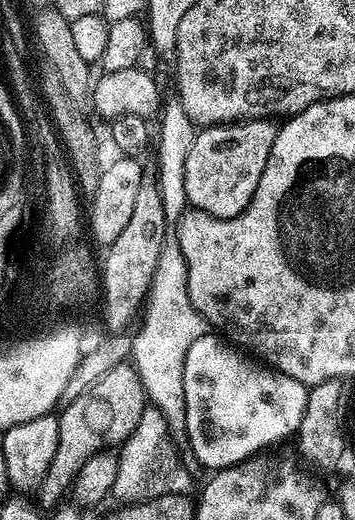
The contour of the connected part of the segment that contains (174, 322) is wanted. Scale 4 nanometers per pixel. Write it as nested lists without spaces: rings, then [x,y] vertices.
[[[166,235],[161,246],[151,286],[145,296],[143,311],[136,328],[137,333],[133,332],[131,336],[131,363],[143,382],[146,401],[156,407],[166,420],[172,443],[177,446],[188,445],[189,436],[185,433],[183,362],[195,338],[206,336],[207,325],[191,302],[191,294],[187,290],[185,259],[179,250],[176,235]]]

